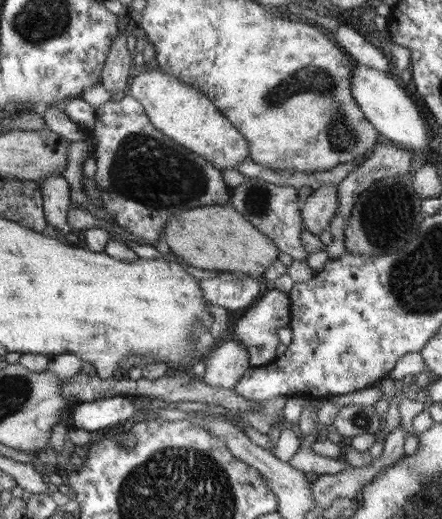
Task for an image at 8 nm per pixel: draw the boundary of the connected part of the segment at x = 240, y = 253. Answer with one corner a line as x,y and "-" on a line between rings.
201,206
193,210
183,210
179,216
173,215
164,226
163,241
169,246
170,252
181,258
185,264
203,268
203,270
219,270
220,272
235,271
251,277
263,277
265,270
278,258
280,249
241,214
236,208
229,206

